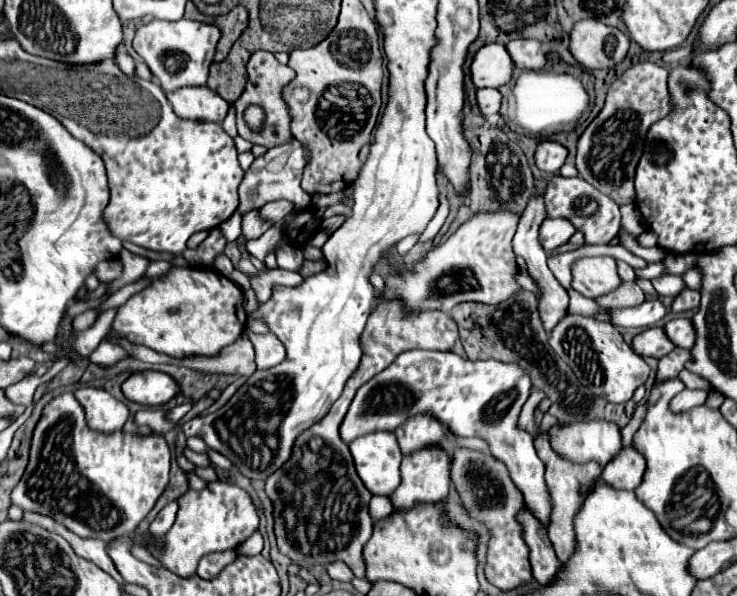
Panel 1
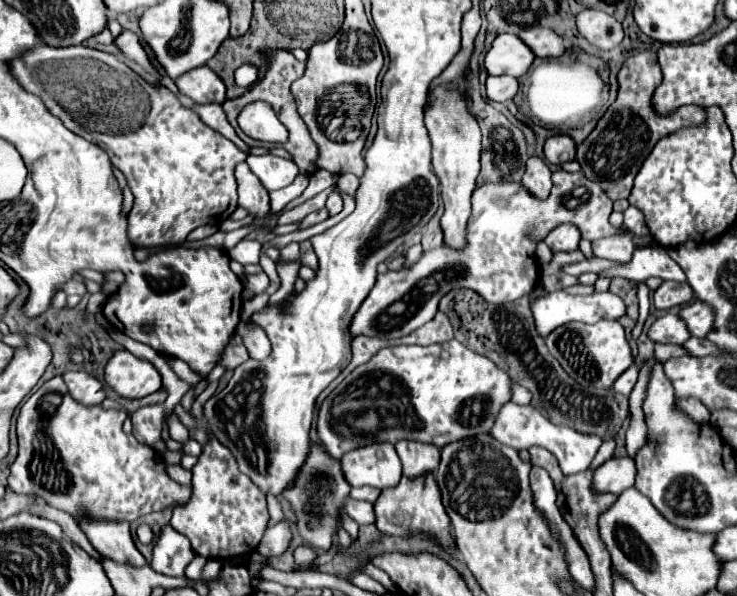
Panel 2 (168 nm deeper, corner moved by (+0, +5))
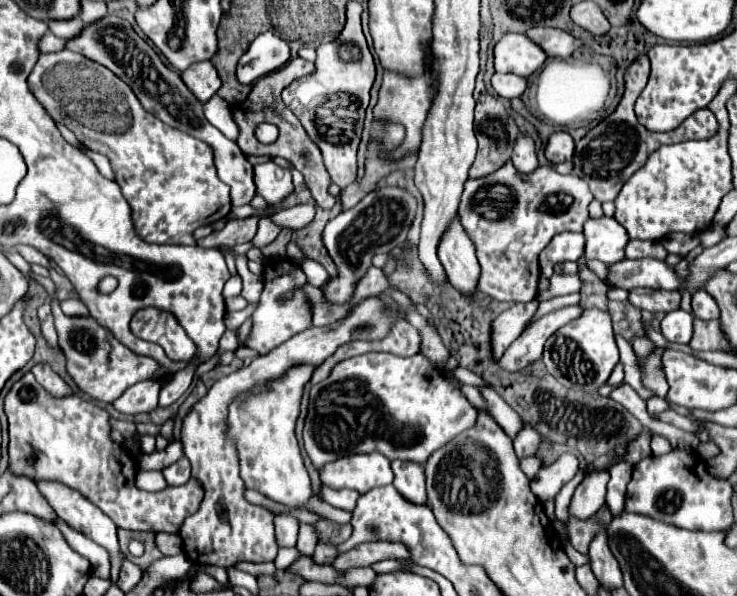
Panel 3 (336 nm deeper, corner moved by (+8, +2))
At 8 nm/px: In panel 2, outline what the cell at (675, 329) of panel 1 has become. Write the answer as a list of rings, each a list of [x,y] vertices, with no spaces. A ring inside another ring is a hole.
[[[693,301],[679,311],[693,337],[705,337],[713,325],[713,309],[701,301]]]

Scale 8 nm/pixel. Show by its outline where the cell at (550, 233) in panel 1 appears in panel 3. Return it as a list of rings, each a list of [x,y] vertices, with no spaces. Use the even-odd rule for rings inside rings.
[[[573,232],[557,234],[539,256],[541,278],[551,278],[555,264],[565,262],[565,260],[577,262],[583,254],[585,254],[585,236],[583,234],[573,234]]]

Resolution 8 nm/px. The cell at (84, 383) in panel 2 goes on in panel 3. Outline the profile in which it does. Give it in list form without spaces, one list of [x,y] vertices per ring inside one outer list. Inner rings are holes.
[[[35,364],[35,366],[31,368],[31,372],[33,372],[35,380],[37,380],[49,394],[53,394],[53,396],[57,396],[57,398],[73,394],[71,388],[63,382],[63,378],[59,378],[59,376],[51,370],[49,364]]]

